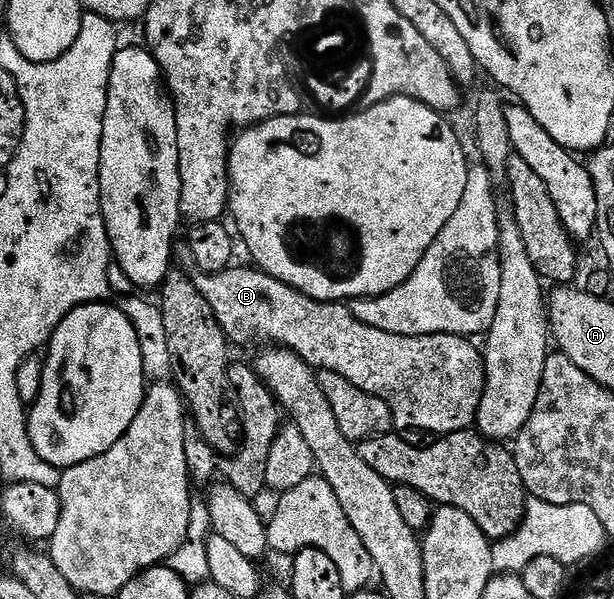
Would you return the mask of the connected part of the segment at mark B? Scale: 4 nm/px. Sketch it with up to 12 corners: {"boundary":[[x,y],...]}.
{"boundary":[[259,268],[195,275],[233,343],[261,334],[386,400],[397,431],[469,429],[484,356],[398,336]]}

